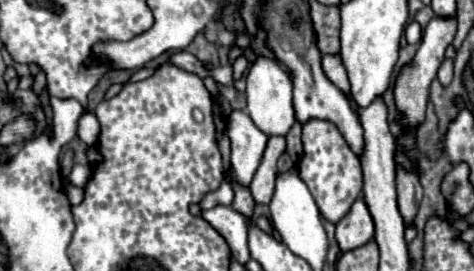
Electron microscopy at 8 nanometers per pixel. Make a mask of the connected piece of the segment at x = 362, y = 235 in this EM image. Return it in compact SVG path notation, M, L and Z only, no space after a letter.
M358 199L350 213L336 225L336 243L340 251L352 251L374 239L374 221L368 213L368 207Z

